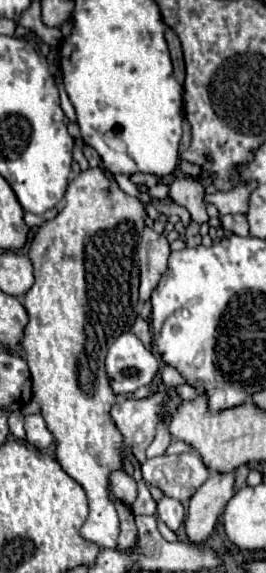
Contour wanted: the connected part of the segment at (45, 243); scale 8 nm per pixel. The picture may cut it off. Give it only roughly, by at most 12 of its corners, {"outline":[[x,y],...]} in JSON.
{"outline":[[103,168],[31,246],[21,350],[57,460],[115,546],[109,342],[137,318],[145,202]]}

